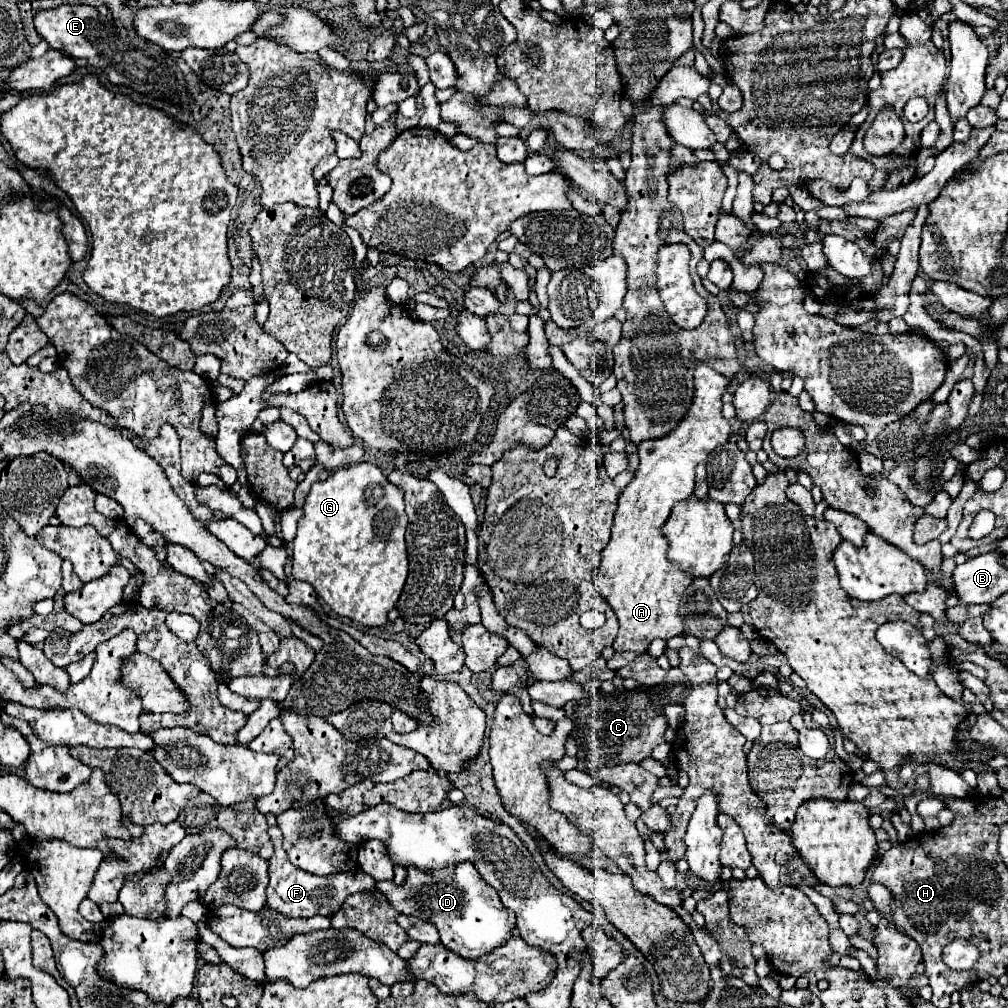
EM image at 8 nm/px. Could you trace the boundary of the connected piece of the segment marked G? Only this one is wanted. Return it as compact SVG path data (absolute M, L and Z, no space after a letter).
M370 462L352 464L332 472L324 482L312 484L304 518L298 520L298 532L292 542L292 576L312 584L316 594L340 616L356 620L362 626L384 626L388 612L398 602L408 576L408 556L404 532L408 516L404 512L404 492L388 484L382 470Z

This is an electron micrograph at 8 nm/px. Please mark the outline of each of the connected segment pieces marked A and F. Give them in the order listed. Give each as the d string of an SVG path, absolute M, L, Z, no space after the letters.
M698 362L694 366L694 398L692 406L686 412L686 416L676 424L668 436L662 436L660 440L644 440L644 444L638 446L638 456L640 456L640 466L632 478L632 482L622 490L618 508L614 514L614 524L612 524L612 538L608 546L602 552L602 564L596 572L596 584L602 592L602 596L608 600L612 606L620 630L614 640L614 650L616 652L632 652L632 654L644 654L654 638L672 638L684 632L682 620L678 618L678 606L684 590L692 582L692 576L676 568L668 558L668 542L660 532L660 526L668 520L674 504L686 500L694 492L694 470L698 464L706 462L706 456L718 446L730 440L730 422L722 416L722 394L728 390L730 378L724 378L724 374L716 372L714 368Z
M272 826L268 830L270 838L272 838L272 844L274 844L274 856L268 860L270 868L270 884L268 884L268 908L272 910L278 910L280 914L288 916L288 918L310 918L310 916L316 916L316 914L322 914L322 916L334 916L346 896L354 894L354 892L360 892L360 890L370 890L374 888L376 880L366 874L364 870L360 868L352 868L348 872L340 872L340 874L334 874L334 876L314 876L314 874L308 874L300 868L296 868L284 848L282 848L282 832L278 826Z

